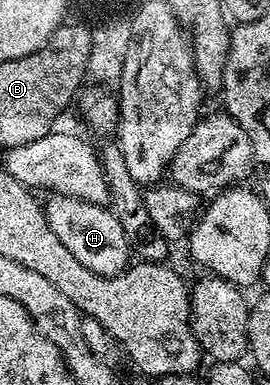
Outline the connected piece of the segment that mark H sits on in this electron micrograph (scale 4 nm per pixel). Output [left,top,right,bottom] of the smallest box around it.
[42,194,130,276]

